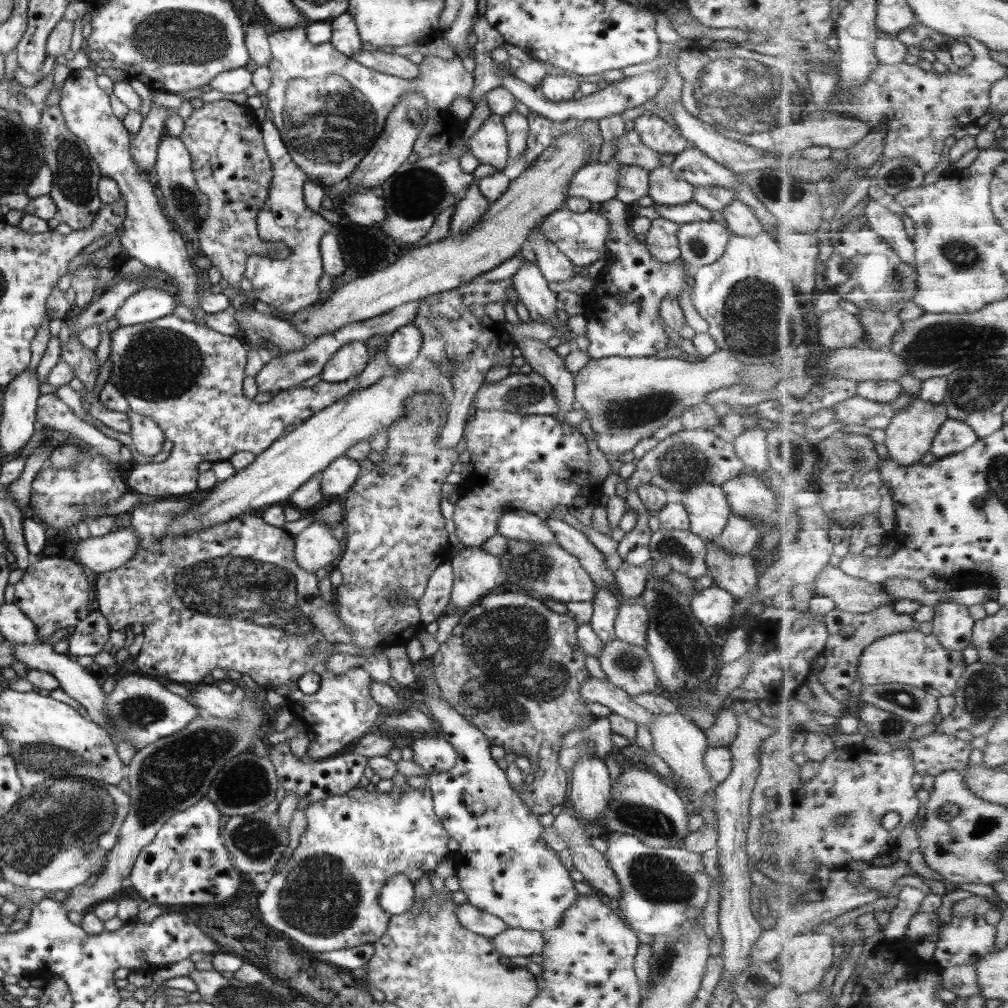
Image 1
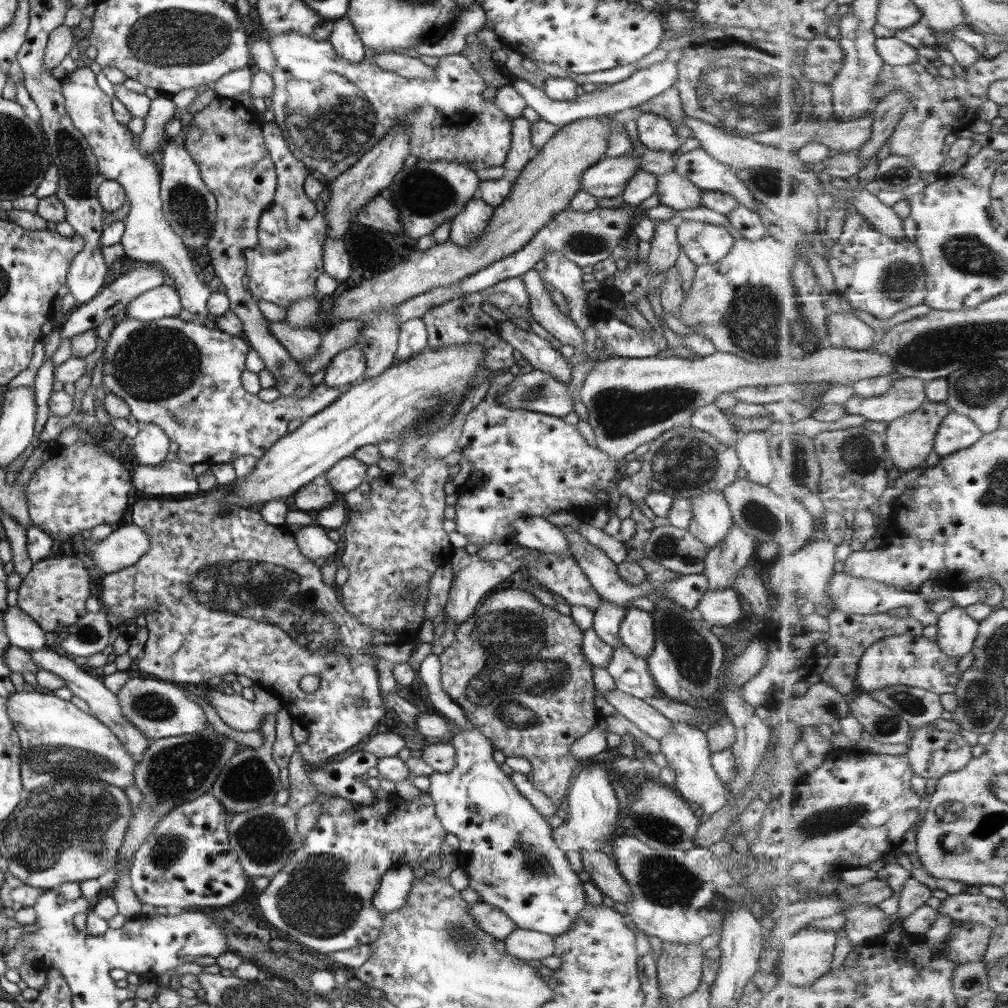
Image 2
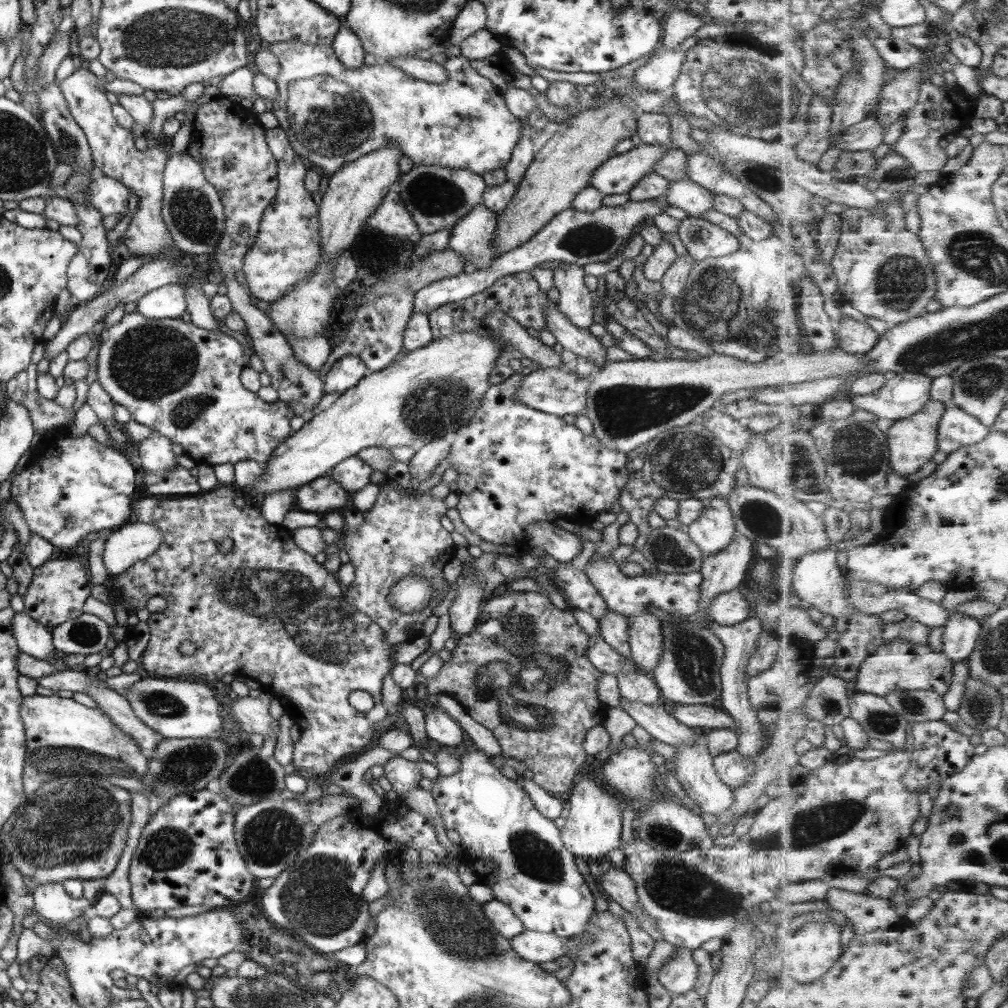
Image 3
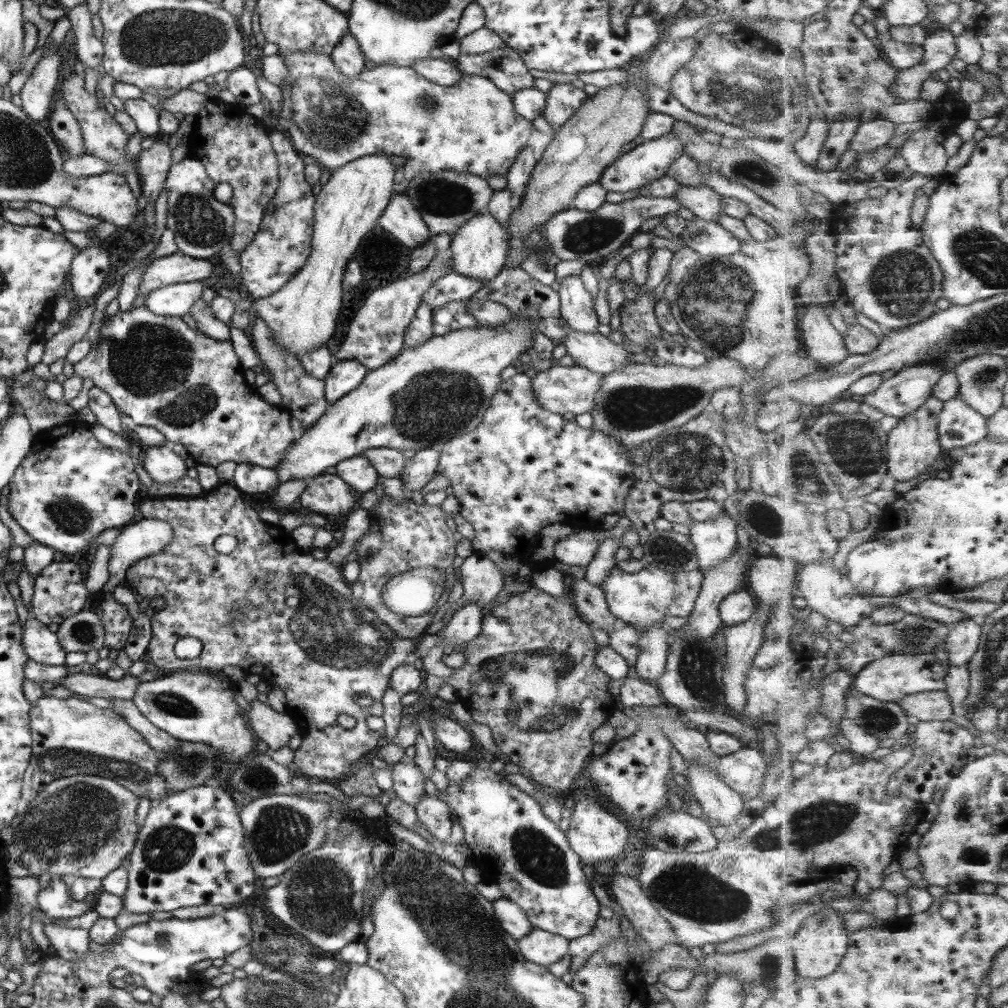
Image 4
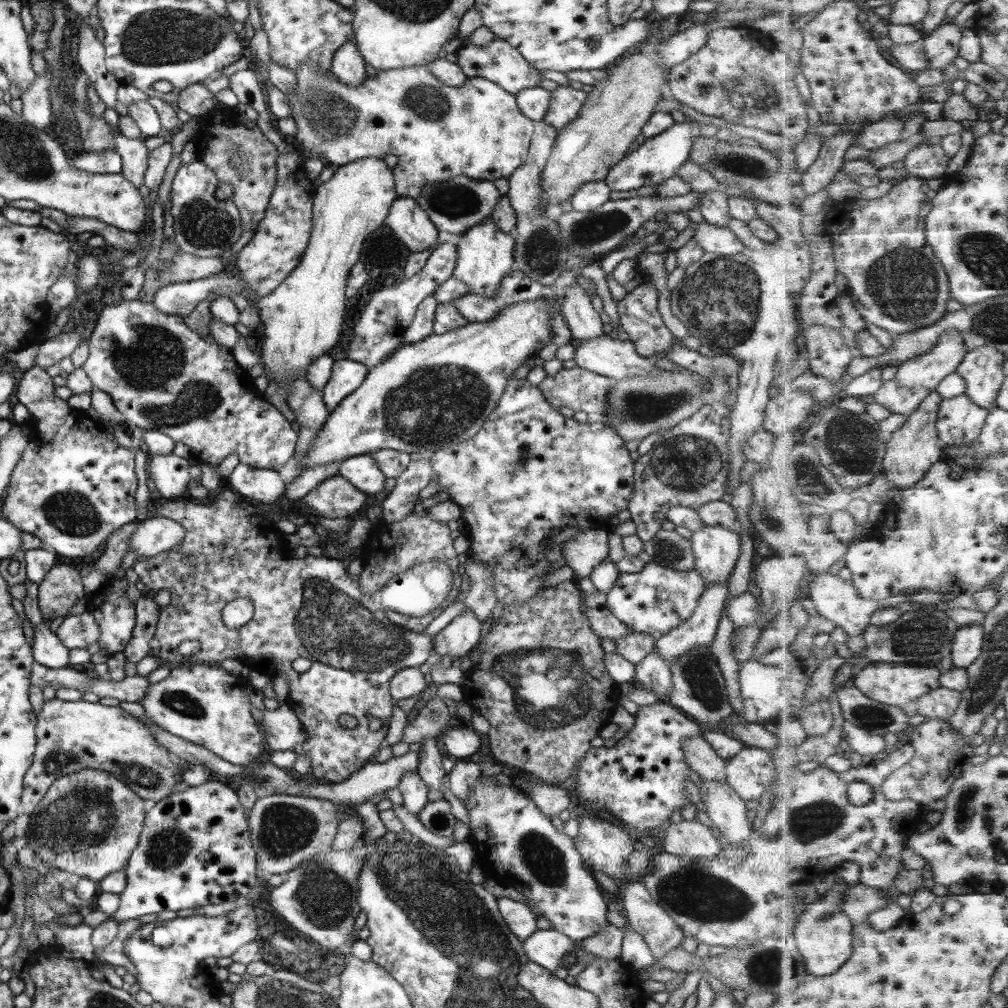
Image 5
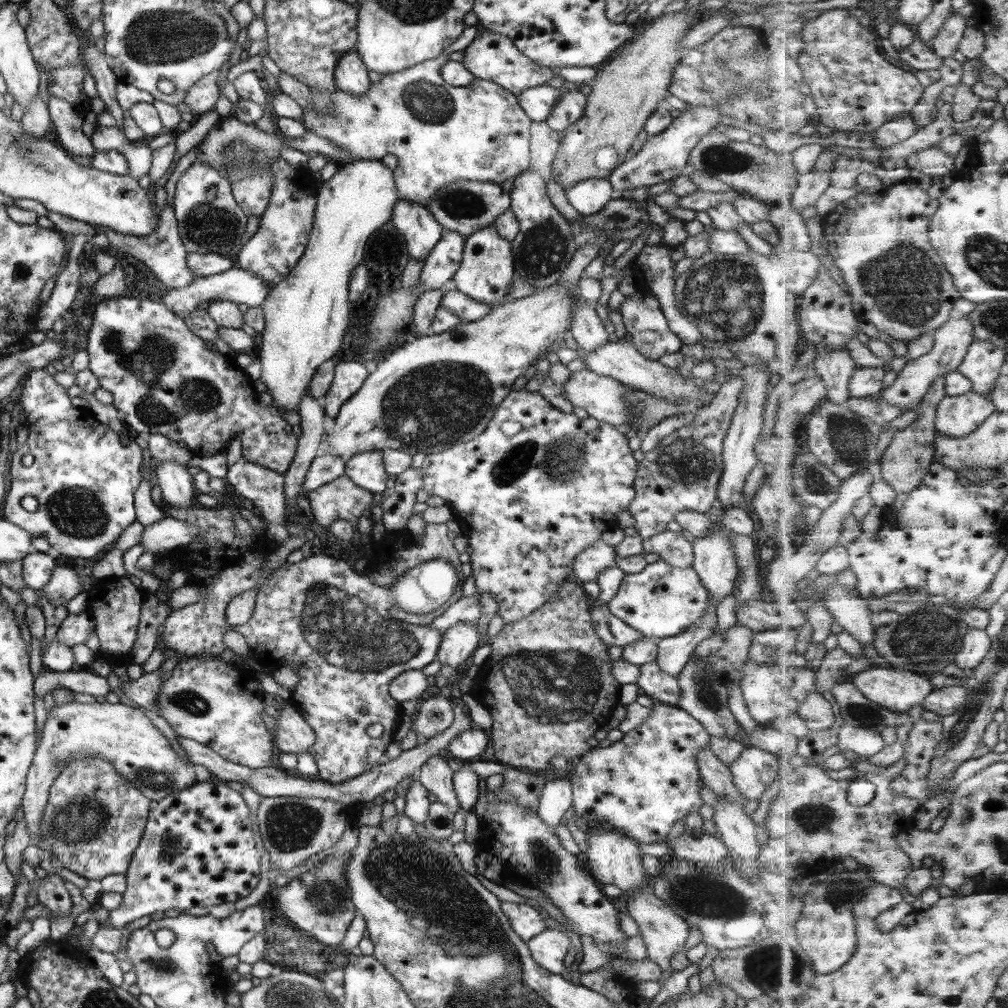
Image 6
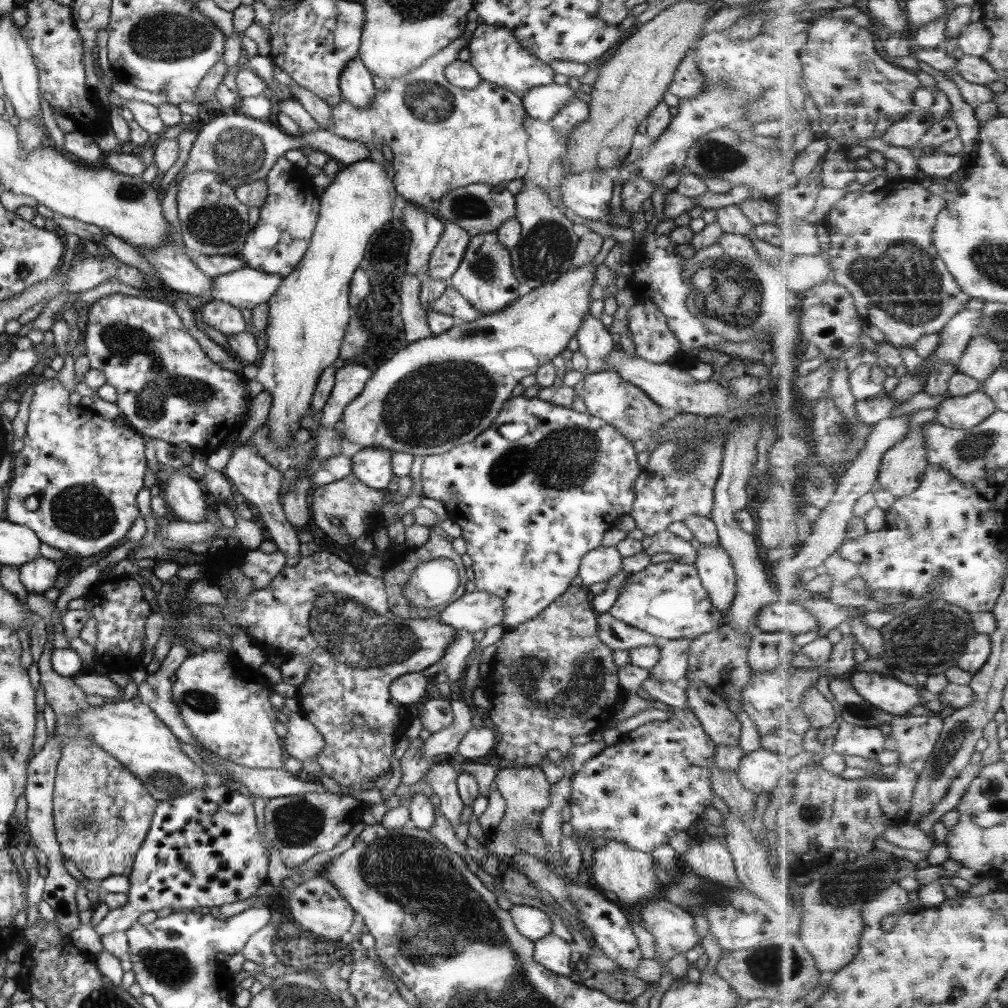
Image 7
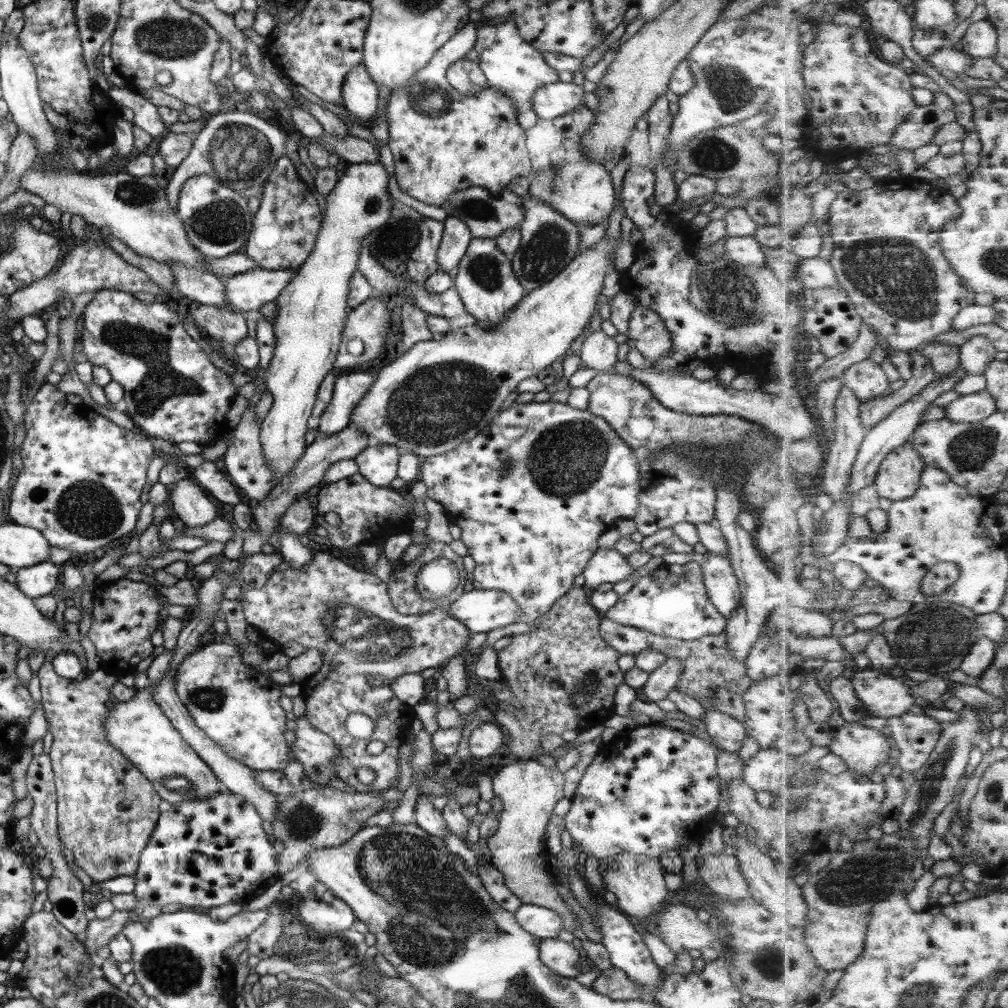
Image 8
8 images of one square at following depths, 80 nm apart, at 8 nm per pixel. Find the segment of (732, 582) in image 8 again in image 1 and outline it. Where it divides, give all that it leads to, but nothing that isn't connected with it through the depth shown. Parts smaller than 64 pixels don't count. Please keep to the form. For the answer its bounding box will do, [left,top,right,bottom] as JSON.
[679,482,730,542]

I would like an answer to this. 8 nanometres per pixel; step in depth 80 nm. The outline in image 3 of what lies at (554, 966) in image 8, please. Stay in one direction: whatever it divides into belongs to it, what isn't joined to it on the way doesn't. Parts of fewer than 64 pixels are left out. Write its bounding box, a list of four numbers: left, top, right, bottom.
[508,929,565,964]

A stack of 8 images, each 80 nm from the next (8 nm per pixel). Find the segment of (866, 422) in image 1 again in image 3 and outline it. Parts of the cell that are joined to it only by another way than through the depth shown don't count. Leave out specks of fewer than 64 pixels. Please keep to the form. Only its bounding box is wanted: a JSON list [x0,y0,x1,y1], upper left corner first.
[849,371,933,422]

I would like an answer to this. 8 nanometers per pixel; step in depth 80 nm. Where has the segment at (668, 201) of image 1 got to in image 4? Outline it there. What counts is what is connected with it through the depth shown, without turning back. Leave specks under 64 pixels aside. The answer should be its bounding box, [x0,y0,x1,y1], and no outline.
[672,185,722,221]

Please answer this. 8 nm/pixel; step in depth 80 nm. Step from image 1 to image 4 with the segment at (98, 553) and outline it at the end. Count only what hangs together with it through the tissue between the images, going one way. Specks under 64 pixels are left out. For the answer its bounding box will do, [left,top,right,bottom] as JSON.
[99,519,172,595]

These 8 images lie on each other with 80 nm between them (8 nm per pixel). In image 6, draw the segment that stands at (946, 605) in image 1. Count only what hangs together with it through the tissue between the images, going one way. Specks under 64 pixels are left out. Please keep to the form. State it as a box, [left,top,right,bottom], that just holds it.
[955,628,992,669]

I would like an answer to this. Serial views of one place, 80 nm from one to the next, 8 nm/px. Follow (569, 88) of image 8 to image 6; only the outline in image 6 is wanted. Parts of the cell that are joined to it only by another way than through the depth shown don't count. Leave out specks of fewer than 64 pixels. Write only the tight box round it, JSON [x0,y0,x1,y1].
[516,84,561,122]

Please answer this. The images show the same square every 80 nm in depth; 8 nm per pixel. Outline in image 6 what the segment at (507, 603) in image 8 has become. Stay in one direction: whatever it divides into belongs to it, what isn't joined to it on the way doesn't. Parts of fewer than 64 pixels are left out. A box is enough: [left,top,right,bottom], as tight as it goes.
[430,596,480,633]

